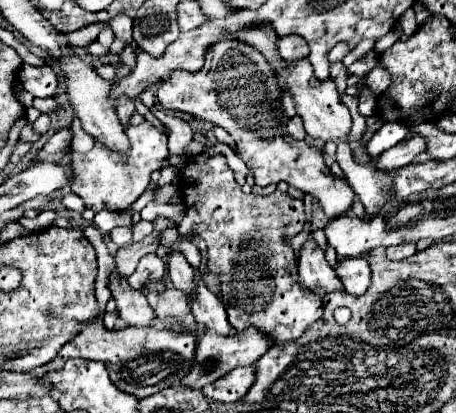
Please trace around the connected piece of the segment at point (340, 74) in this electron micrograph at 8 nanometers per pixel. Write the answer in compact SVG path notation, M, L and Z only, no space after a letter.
M335 62L331 64L331 78L337 84L339 92L345 92L345 78L347 78L347 68L343 66L343 62Z

